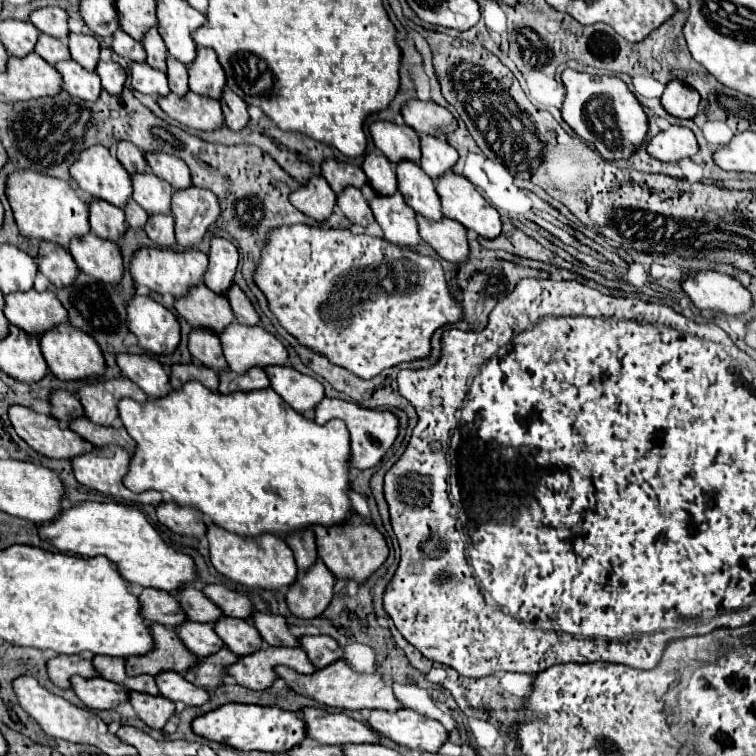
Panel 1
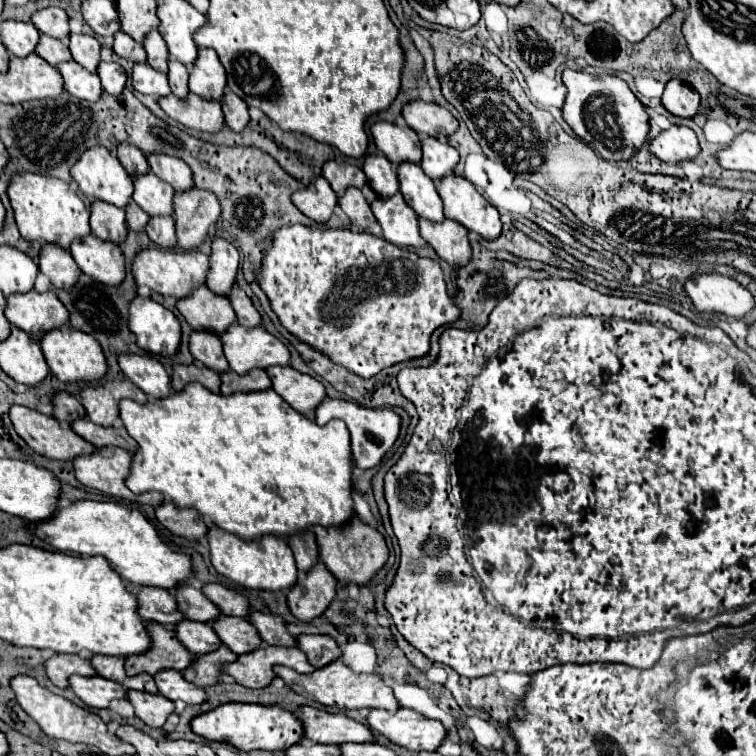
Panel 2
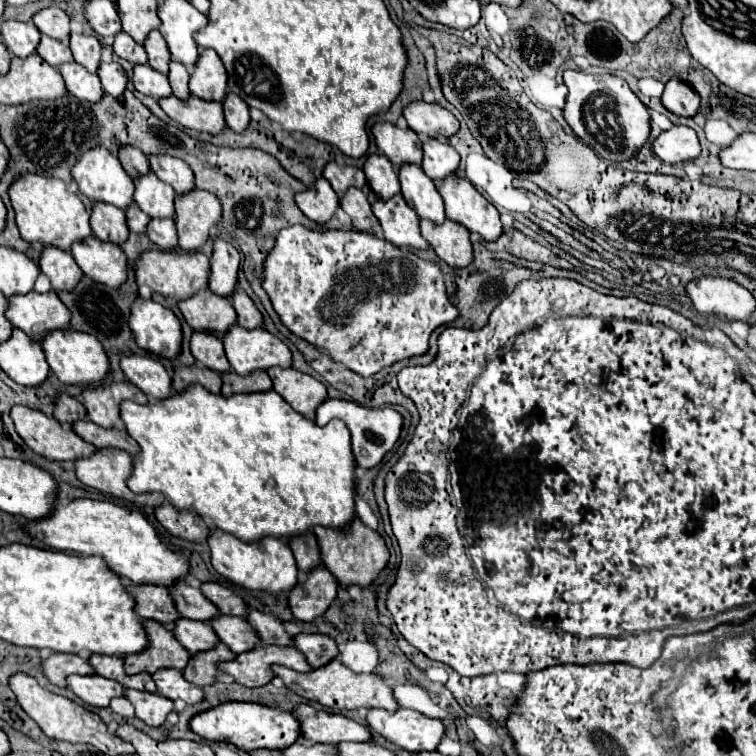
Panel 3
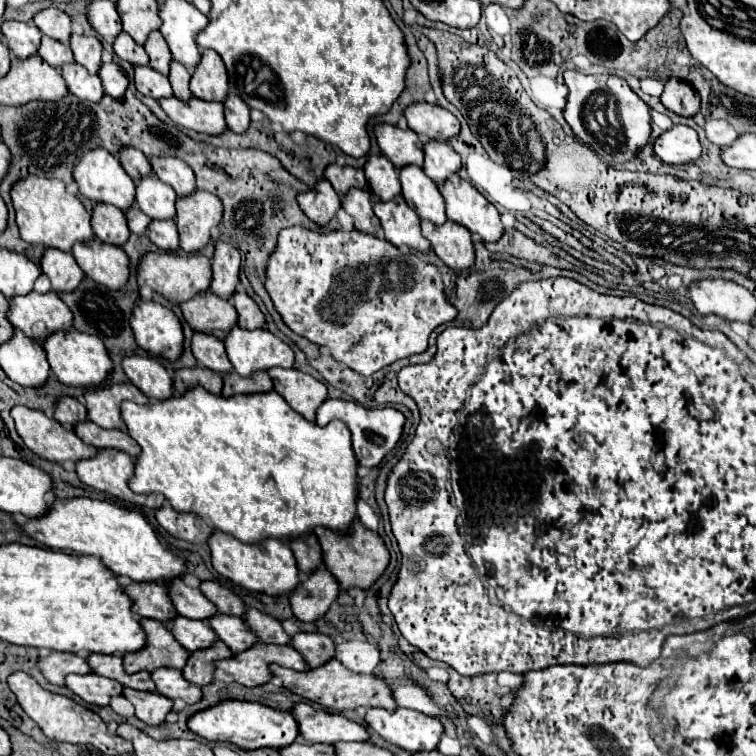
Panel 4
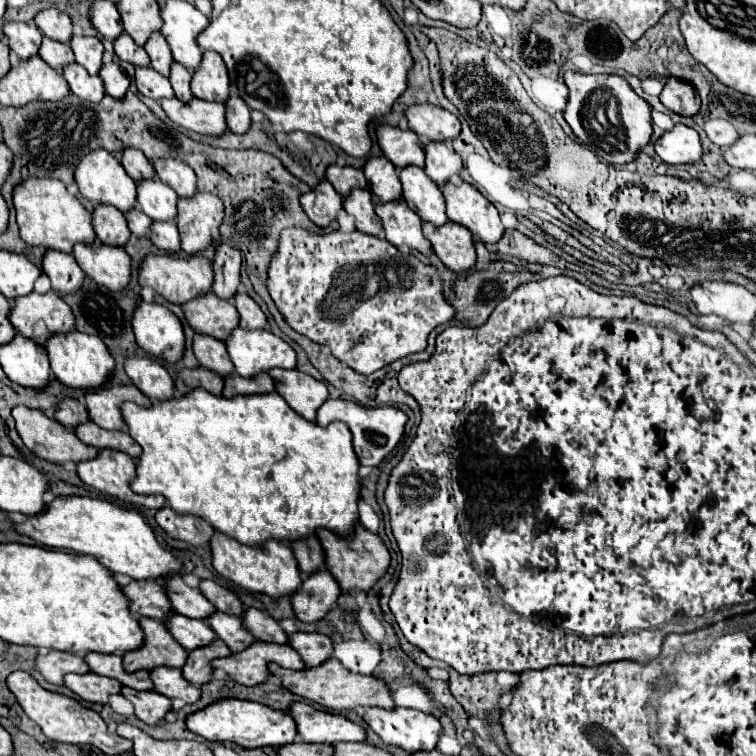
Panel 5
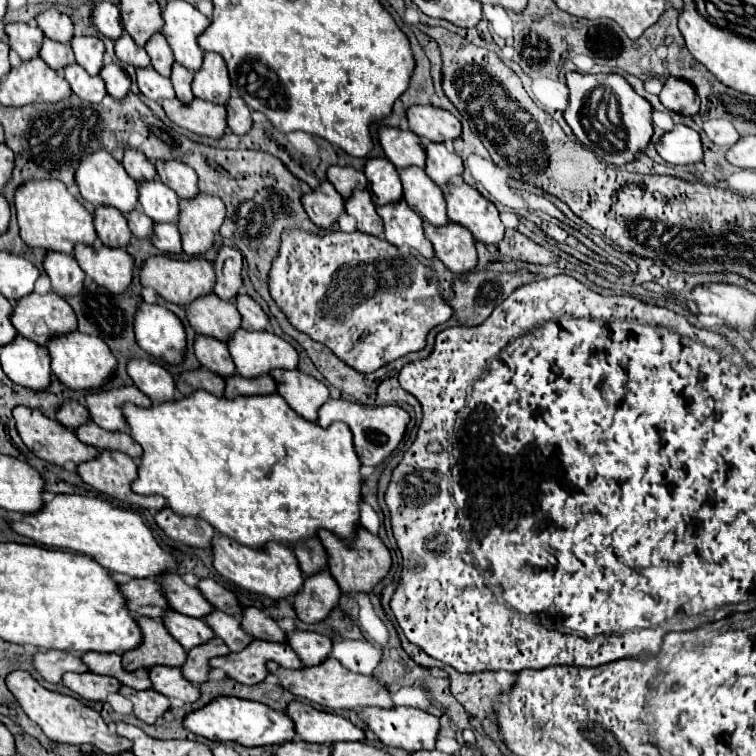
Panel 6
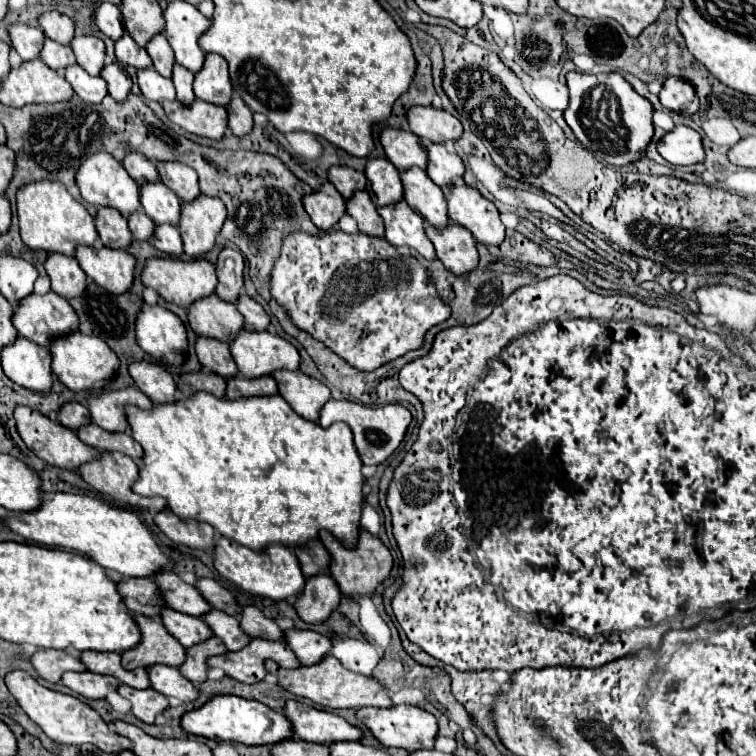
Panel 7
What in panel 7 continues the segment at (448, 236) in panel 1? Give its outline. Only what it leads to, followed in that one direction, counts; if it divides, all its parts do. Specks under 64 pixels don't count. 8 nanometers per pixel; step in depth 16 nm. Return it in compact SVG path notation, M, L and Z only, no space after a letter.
M446 226L446 228L426 228L428 238L432 240L438 260L456 276L468 274L478 266L478 248L476 248L476 240L474 236L458 226Z

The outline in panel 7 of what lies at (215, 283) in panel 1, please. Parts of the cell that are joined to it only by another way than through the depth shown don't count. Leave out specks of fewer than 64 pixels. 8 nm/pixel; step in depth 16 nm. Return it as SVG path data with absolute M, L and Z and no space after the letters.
M224 248L218 264L216 264L216 274L218 274L218 286L216 294L226 300L226 302L236 302L244 290L244 258L238 250Z

